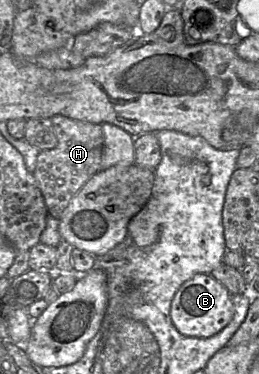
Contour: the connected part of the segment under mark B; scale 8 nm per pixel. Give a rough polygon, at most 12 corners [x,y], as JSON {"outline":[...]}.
{"outline":[[197,274],[176,292],[170,317],[188,338],[232,322],[227,290]]}

